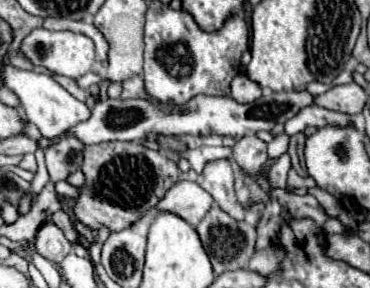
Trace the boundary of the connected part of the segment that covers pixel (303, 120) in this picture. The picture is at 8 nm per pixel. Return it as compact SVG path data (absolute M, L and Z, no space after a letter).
M308 106L300 110L298 116L286 122L286 134L294 136L298 132L304 132L306 128L326 128L326 126L338 126L348 128L352 126L352 118L342 112L332 112L322 106Z

